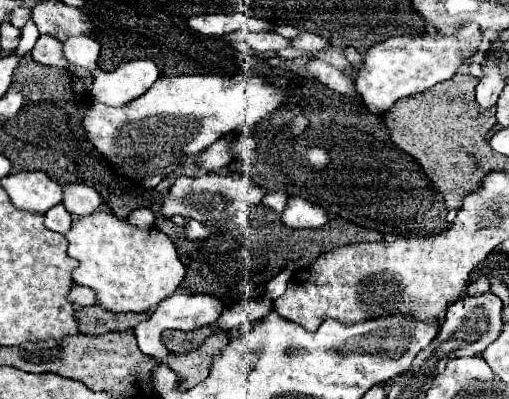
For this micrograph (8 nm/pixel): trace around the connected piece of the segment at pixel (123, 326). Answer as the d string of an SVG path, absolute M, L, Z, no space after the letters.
M93 305L93 307L79 307L75 317L79 317L79 333L101 335L101 333L133 329L149 315L147 313L111 313L101 309L99 305Z

